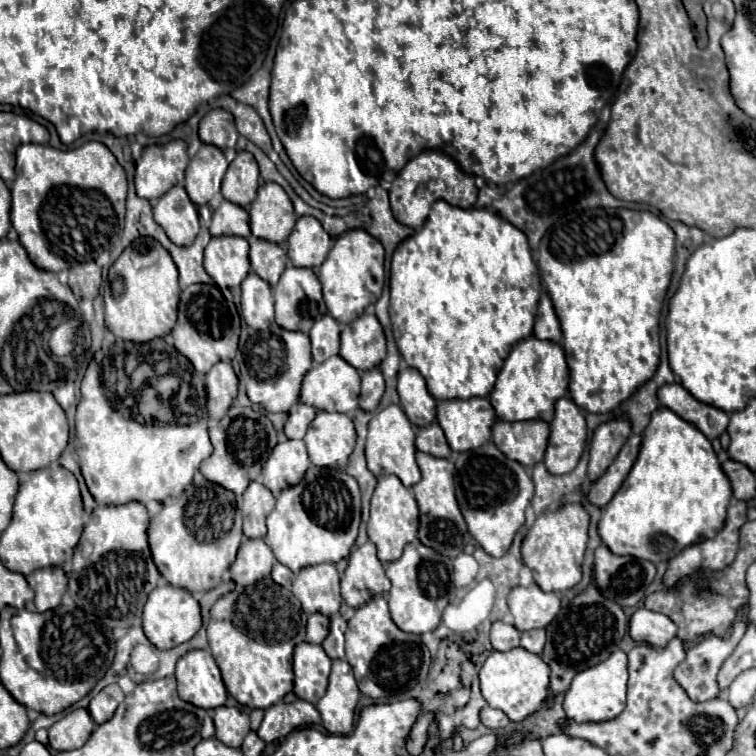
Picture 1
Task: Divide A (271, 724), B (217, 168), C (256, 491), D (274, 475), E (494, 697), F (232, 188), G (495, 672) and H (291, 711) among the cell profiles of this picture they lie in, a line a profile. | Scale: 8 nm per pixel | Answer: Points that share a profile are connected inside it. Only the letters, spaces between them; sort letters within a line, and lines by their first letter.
A H
B
C
D
E G
F

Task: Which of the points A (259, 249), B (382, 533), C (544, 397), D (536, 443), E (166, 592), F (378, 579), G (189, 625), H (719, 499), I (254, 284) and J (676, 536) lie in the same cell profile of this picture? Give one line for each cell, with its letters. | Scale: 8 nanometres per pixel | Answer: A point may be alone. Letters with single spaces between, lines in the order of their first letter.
A
B
C
D
E G
F
H J
I

